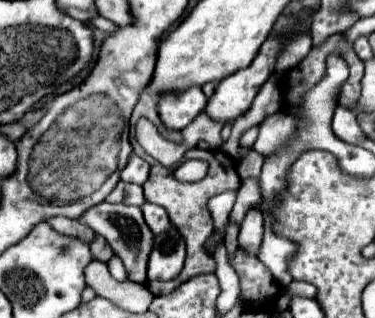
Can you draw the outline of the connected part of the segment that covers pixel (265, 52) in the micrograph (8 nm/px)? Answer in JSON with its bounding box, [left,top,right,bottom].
[204,34,282,124]

